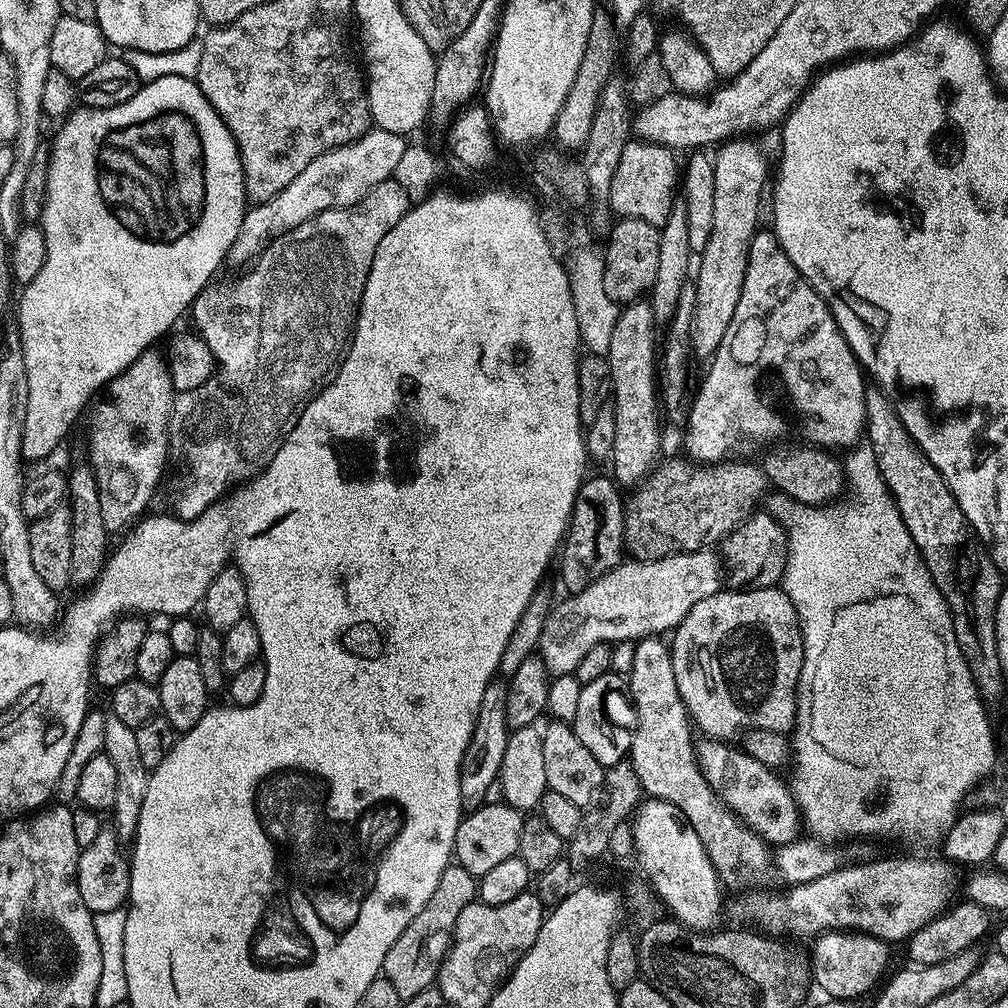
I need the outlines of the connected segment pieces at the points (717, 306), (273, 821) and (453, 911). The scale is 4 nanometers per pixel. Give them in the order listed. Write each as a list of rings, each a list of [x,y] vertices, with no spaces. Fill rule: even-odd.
[[[732,138],[719,145],[714,156],[714,222],[710,230],[710,238],[706,242],[704,251],[699,253],[698,268],[700,273],[695,273],[696,285],[696,309],[692,319],[692,347],[697,357],[715,356],[726,330],[730,326],[730,318],[734,318],[734,310],[738,306],[738,298],[742,294],[742,282],[746,278],[746,266],[748,265],[748,251],[752,245],[752,239],[756,237],[760,220],[760,199],[765,199],[764,183],[769,183],[768,164],[760,153],[756,144],[751,144],[748,138]]]
[[[284,764],[284,768],[268,768],[256,784],[252,784],[252,824],[260,828],[260,836],[268,840],[268,852],[272,852],[272,880],[268,880],[268,896],[264,896],[264,908],[260,908],[260,916],[256,916],[256,928],[252,928],[252,936],[248,936],[248,960],[256,964],[256,968],[272,968],[272,972],[296,972],[296,968],[288,968],[288,964],[300,964],[312,948],[312,940],[308,940],[308,932],[300,928],[300,920],[296,920],[296,912],[312,912],[316,916],[316,924],[332,936],[332,940],[344,940],[356,924],[360,924],[360,916],[364,916],[364,904],[372,900],[371,894],[363,887],[351,888],[348,884],[340,884],[343,876],[352,876],[356,880],[371,878],[388,860],[386,850],[390,850],[394,835],[394,824],[388,821],[390,801],[385,796],[376,796],[376,800],[368,800],[366,808],[360,808],[356,816],[336,816],[332,812],[332,780],[324,776],[324,772],[316,772],[316,768],[304,768],[304,764]]]
[[[453,862],[448,865],[446,870],[442,870],[442,874],[438,878],[438,886],[434,886],[434,894],[430,894],[430,902],[426,902],[426,906],[422,906],[422,911],[414,918],[414,922],[410,922],[410,926],[406,926],[406,930],[402,930],[398,942],[394,942],[394,946],[390,946],[390,954],[386,954],[384,959],[382,974],[388,979],[390,986],[394,986],[394,990],[398,990],[401,1001],[414,998],[414,994],[422,994],[422,990],[431,988],[437,983],[440,975],[440,963],[444,961],[444,955],[452,947],[452,933],[456,927],[458,914],[462,914],[462,910],[466,910],[466,906],[473,903],[477,896],[477,877],[471,876],[461,864]]]

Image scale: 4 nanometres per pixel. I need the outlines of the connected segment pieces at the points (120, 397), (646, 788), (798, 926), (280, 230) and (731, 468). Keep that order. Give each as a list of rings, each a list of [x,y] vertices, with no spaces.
[[[156,351],[143,352],[125,372],[114,377],[103,389],[104,400],[97,399],[86,416],[86,460],[98,470],[100,491],[106,497],[108,531],[112,534],[123,533],[149,511],[148,503],[168,464],[168,423],[174,420],[174,389],[168,357]]]
[[[645,638],[636,645],[636,650],[634,652],[634,664],[630,675],[627,677],[626,683],[628,685],[628,691],[630,693],[630,704],[634,709],[634,716],[636,712],[636,724],[632,728],[632,750],[630,753],[630,762],[634,766],[634,770],[638,774],[638,782],[640,783],[641,789],[649,797],[665,800],[670,802],[674,806],[678,806],[678,810],[682,810],[682,814],[690,822],[690,826],[694,826],[694,834],[698,834],[698,838],[702,838],[702,846],[706,850],[706,854],[710,858],[710,862],[714,866],[716,875],[720,877],[721,881],[725,885],[728,884],[748,884],[751,882],[755,876],[760,876],[764,871],[767,870],[768,864],[770,868],[770,848],[769,845],[764,843],[764,839],[756,832],[752,832],[745,824],[731,812],[724,803],[718,798],[718,794],[714,794],[714,790],[710,786],[710,782],[706,782],[706,778],[702,774],[702,770],[698,766],[696,761],[696,745],[694,743],[694,733],[693,725],[690,723],[690,717],[688,715],[688,707],[684,705],[684,700],[680,696],[680,691],[678,690],[678,682],[674,678],[674,662],[672,661],[672,650],[667,643],[663,644],[663,639],[660,638]]]
[[[892,856],[889,860],[868,860],[865,864],[852,864],[849,868],[837,866],[830,874],[822,874],[822,878],[814,878],[814,882],[791,885],[787,889],[788,893],[748,892],[745,896],[738,897],[733,902],[732,908],[736,911],[738,919],[748,923],[745,925],[759,926],[768,934],[788,931],[796,936],[815,938],[826,932],[847,930],[863,932],[865,936],[877,936],[879,940],[885,942],[893,942],[892,940],[904,942],[915,932],[922,930],[926,922],[948,911],[953,903],[952,895],[956,892],[956,872],[947,859],[939,859],[931,860],[928,856]]]
[[[373,127],[359,140],[331,148],[326,154],[314,158],[310,166],[300,169],[298,178],[294,178],[294,182],[290,182],[286,190],[269,200],[253,203],[256,205],[253,208],[251,205],[245,211],[242,230],[238,230],[234,246],[230,246],[227,263],[247,265],[265,252],[276,237],[294,230],[294,226],[302,226],[302,222],[331,208],[354,206],[359,200],[366,198],[366,194],[370,194],[370,190],[378,186],[378,182],[393,179],[405,145],[405,137]]]
[[[683,458],[684,460],[668,460],[657,463],[653,471],[649,472],[644,477],[642,483],[635,489],[636,493],[631,497],[630,495],[626,500],[626,507],[624,510],[624,547],[627,555],[633,560],[661,560],[667,556],[677,556],[683,552],[699,552],[705,547],[704,544],[709,540],[710,543],[719,545],[724,537],[730,535],[733,530],[744,523],[749,516],[757,511],[758,505],[756,503],[761,500],[765,495],[764,484],[766,488],[766,477],[764,469],[759,463],[756,464],[739,464],[738,461],[732,460],[733,458],[725,459],[723,462],[693,462],[691,459]]]

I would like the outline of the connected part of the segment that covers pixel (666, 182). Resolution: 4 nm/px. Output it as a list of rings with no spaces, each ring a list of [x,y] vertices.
[[[633,139],[622,150],[618,168],[608,191],[608,206],[620,218],[638,218],[661,229],[670,218],[672,205],[678,200],[678,164],[673,149],[663,144],[647,144],[645,140]]]

